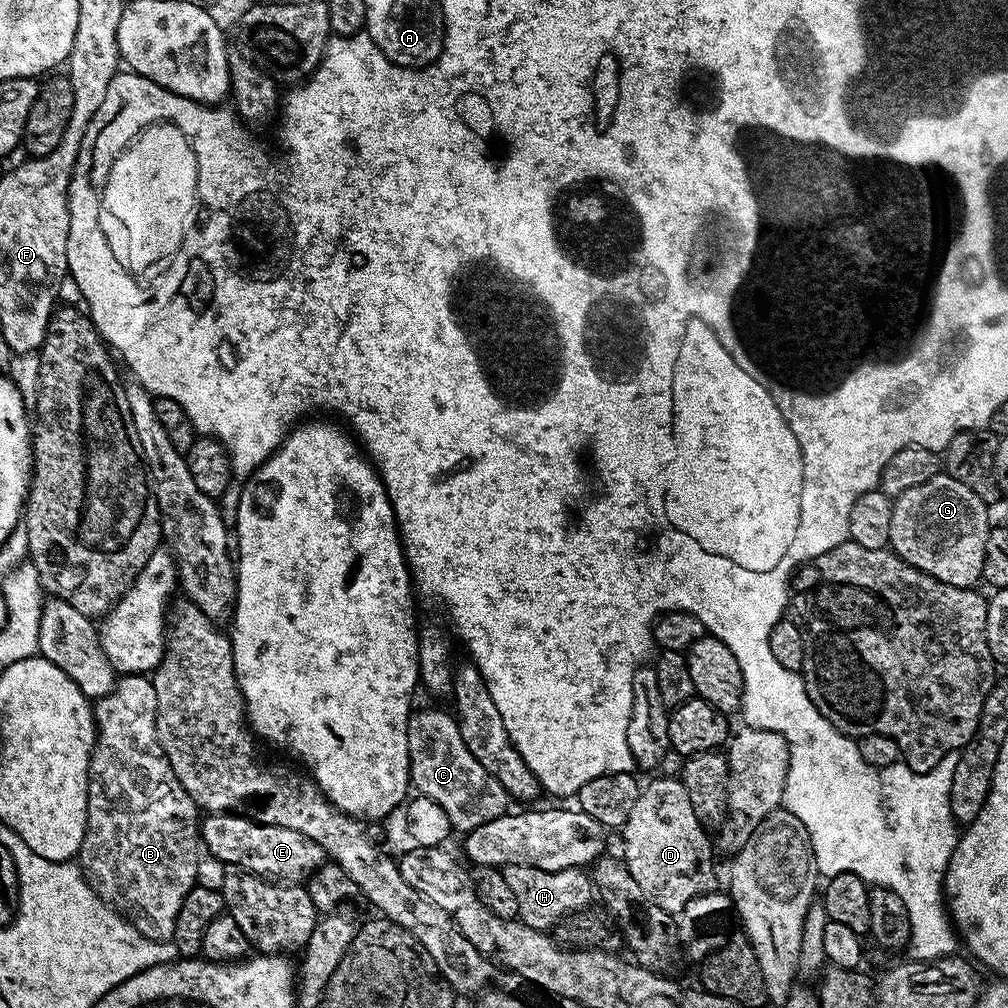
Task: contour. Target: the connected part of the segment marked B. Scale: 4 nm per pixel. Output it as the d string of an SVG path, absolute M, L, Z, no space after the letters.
M121 675L110 694L95 701L96 744L88 763L88 829L78 863L88 885L141 934L151 940L171 941L184 899L198 884L202 820L158 742L157 706L147 675Z

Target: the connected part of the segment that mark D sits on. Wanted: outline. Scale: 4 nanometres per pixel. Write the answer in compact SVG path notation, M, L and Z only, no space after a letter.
M672 776L643 785L638 803L623 826L623 864L634 876L634 881L642 886L647 898L664 911L683 913L684 907L695 896L717 887L712 860L708 857L708 836L703 826L683 779L676 777L675 780Z

